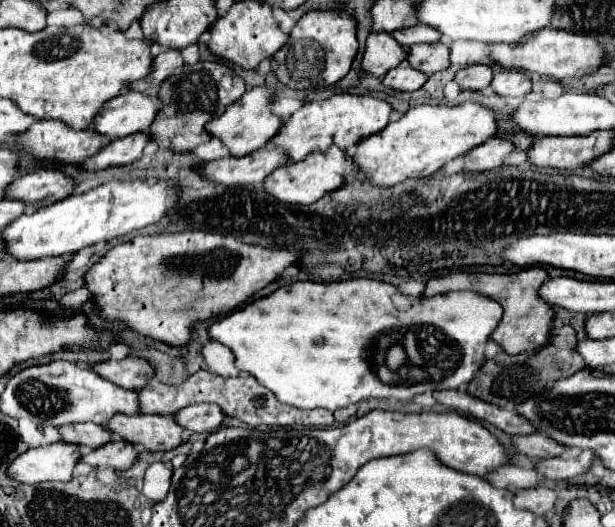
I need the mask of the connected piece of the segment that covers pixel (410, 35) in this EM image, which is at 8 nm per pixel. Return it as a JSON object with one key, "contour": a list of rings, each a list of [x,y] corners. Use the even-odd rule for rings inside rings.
{"contour":[[[412,26],[412,28],[404,28],[404,30],[396,30],[396,32],[392,32],[392,36],[402,46],[410,48],[410,46],[420,44],[420,42],[426,42],[426,44],[438,42],[442,34],[438,30],[432,30],[432,26]]]}

